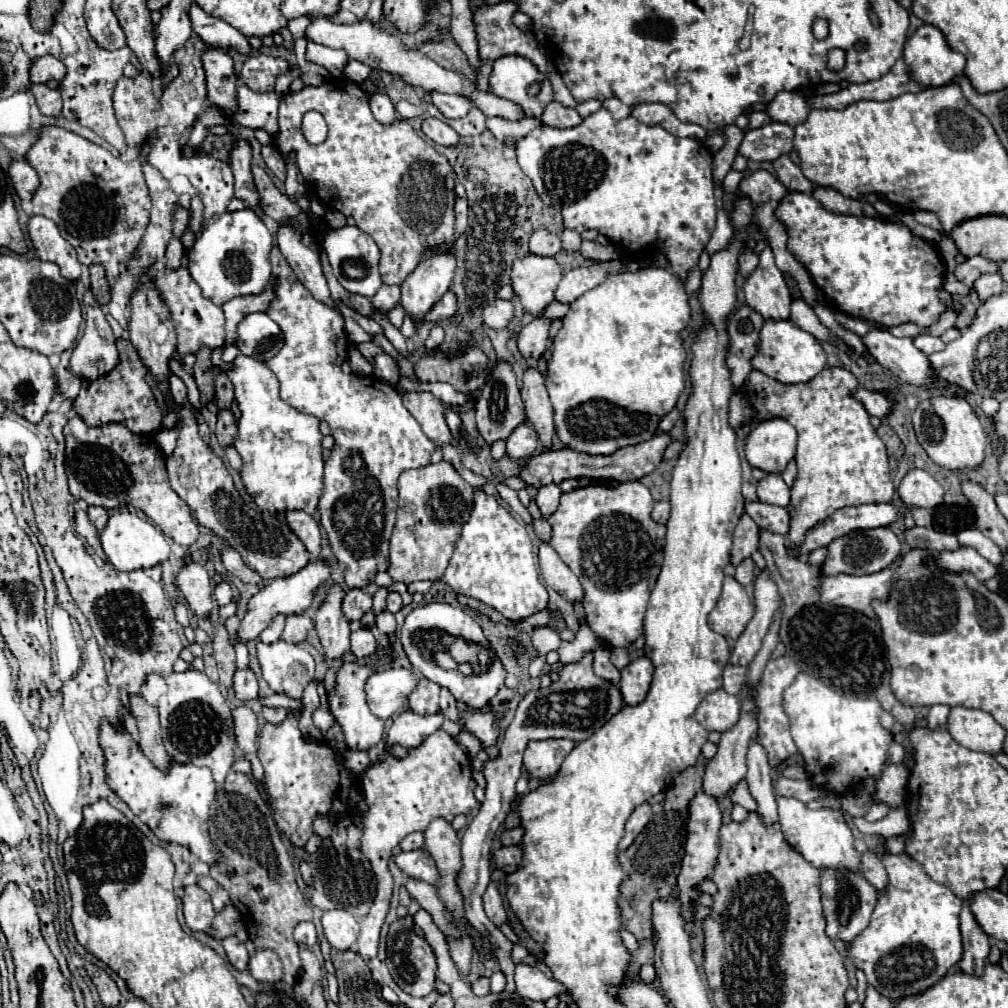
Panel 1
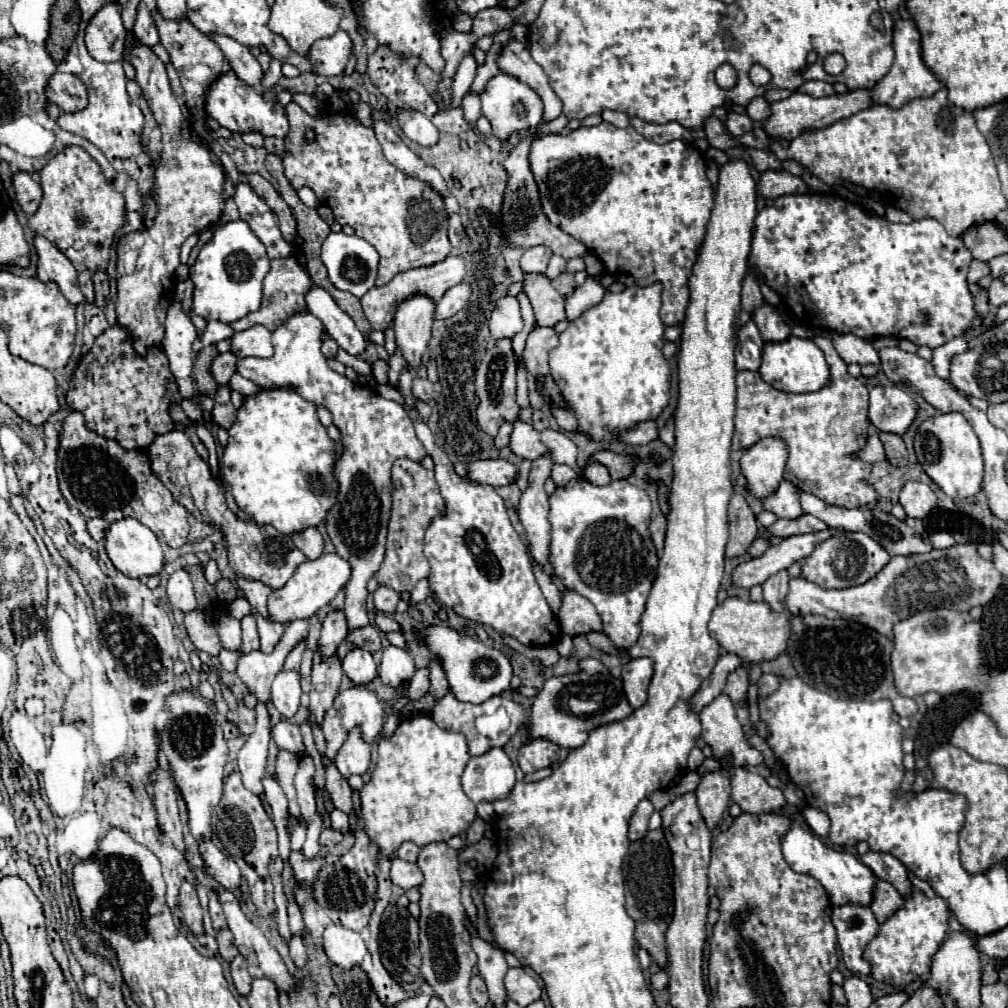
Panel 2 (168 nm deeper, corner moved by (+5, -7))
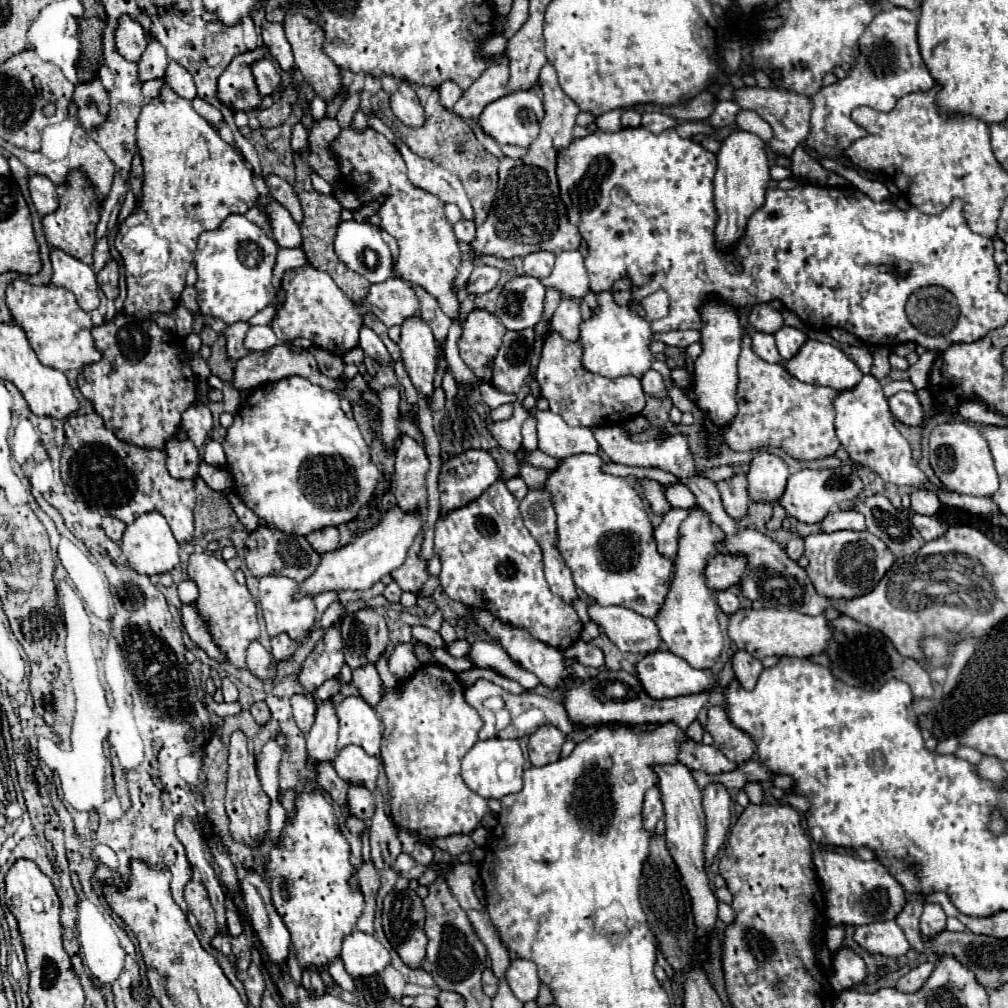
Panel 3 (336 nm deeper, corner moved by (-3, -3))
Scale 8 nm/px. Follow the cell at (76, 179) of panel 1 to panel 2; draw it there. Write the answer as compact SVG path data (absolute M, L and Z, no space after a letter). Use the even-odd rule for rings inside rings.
M66 146L38 174L44 194L36 214L28 218L28 228L64 252L78 272L106 270L114 234L126 224L124 194L106 180L100 164L80 146Z

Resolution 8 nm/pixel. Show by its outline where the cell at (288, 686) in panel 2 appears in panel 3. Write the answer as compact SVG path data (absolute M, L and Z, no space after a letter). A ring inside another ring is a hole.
M292 696L292 708L294 708L294 720L296 720L298 728L306 734L314 724L316 702L308 696Z

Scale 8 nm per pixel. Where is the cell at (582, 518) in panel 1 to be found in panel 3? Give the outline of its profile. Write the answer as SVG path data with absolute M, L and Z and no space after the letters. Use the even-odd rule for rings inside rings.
M574 454L566 456L560 466L550 472L544 490L550 492L556 510L556 548L570 568L576 588L584 590L600 606L624 606L652 618L662 608L670 588L672 560L658 554L652 536L654 530L638 492L630 488L624 478L602 472L602 466L604 460L598 454Z

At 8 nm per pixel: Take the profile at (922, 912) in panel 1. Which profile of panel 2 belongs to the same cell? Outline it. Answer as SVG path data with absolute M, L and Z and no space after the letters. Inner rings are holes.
M914 888L914 892L910 892L910 896L904 896L902 900L902 908L898 908L880 924L878 934L864 948L864 960L872 966L874 980L892 984L898 990L906 988L912 982L926 982L930 978L930 964L946 938L948 918L952 914L946 900L942 900L940 896L928 898L918 888Z

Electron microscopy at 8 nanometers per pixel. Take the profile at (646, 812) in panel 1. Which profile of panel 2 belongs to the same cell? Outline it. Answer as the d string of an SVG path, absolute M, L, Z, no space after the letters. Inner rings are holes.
M642 800L632 818L630 818L630 828L628 828L628 840L634 842L634 840L640 840L646 832L648 832L648 820L650 820L650 814L654 812L654 806L650 804L650 800Z

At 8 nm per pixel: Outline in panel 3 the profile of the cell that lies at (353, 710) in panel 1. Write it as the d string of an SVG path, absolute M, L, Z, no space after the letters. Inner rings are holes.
M346 746L334 760L334 770L344 782L352 786L364 786L374 792L380 760L368 756L360 746Z

